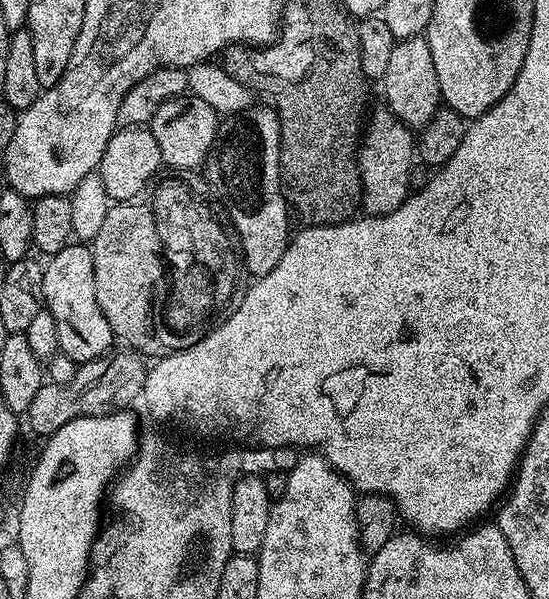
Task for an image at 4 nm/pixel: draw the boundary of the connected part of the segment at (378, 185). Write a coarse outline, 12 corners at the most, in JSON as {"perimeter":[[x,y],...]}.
{"perimeter":[[388,108],[364,125],[357,162],[370,216],[411,195],[414,133]]}

